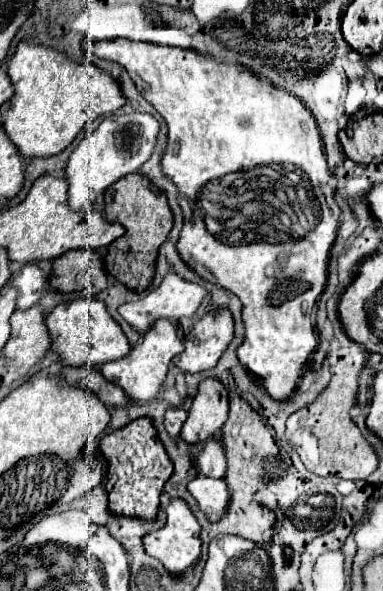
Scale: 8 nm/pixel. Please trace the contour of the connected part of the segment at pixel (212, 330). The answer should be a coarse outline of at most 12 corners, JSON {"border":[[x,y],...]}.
{"border":[[231,312],[195,322],[173,364],[187,374],[217,364],[231,340]]}

